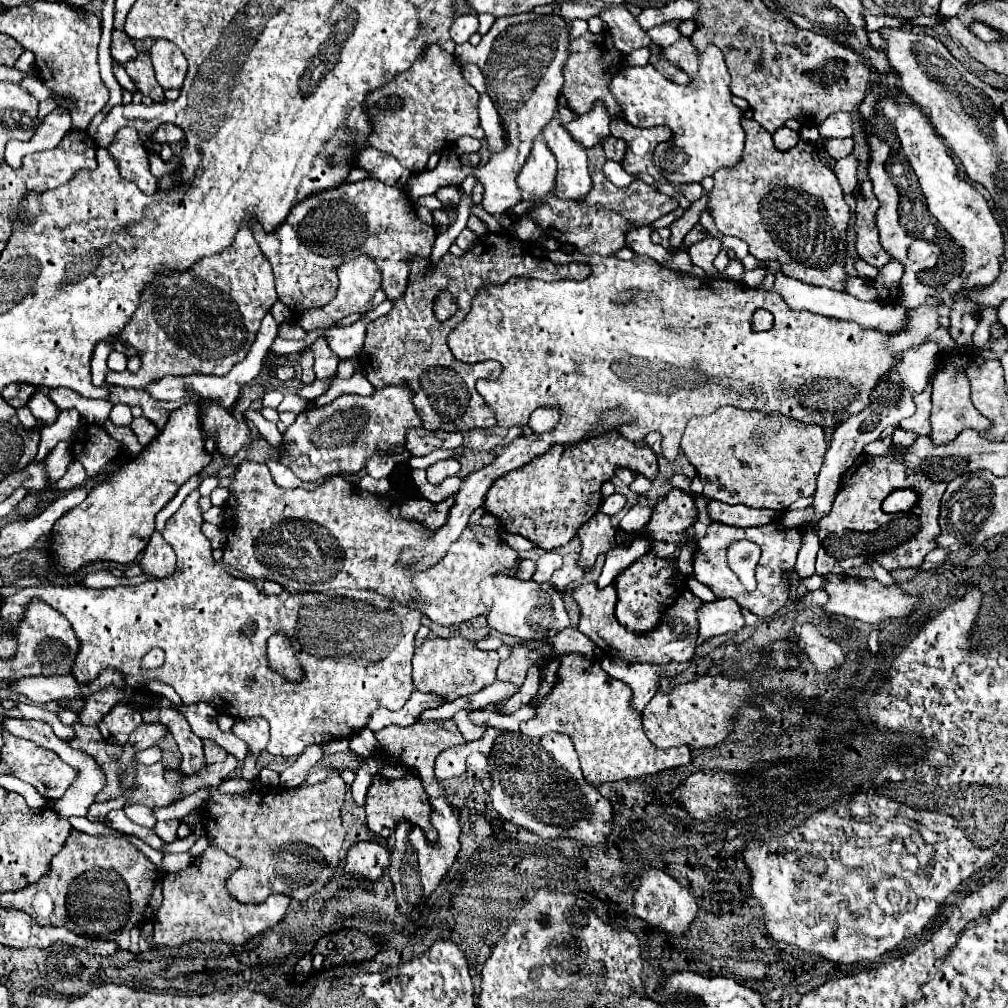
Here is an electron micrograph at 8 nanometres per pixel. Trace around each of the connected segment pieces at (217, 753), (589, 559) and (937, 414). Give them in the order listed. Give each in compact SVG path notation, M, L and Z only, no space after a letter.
M203 741L203 749L205 749L205 763L207 765L213 765L213 763L219 763L225 759L225 749L219 747L215 741Z
M595 513L583 525L583 529L579 529L579 537L583 541L581 557L589 569L593 567L599 553L607 553L613 547L615 533L617 533L617 527L611 525L609 515L605 515L605 513Z
M951 361L943 373L939 373L933 381L933 411L931 411L931 425L933 433L931 439L935 443L947 443L953 441L963 429L975 429L985 431L989 427L989 421L973 407L969 399L969 381L965 377L967 361Z

